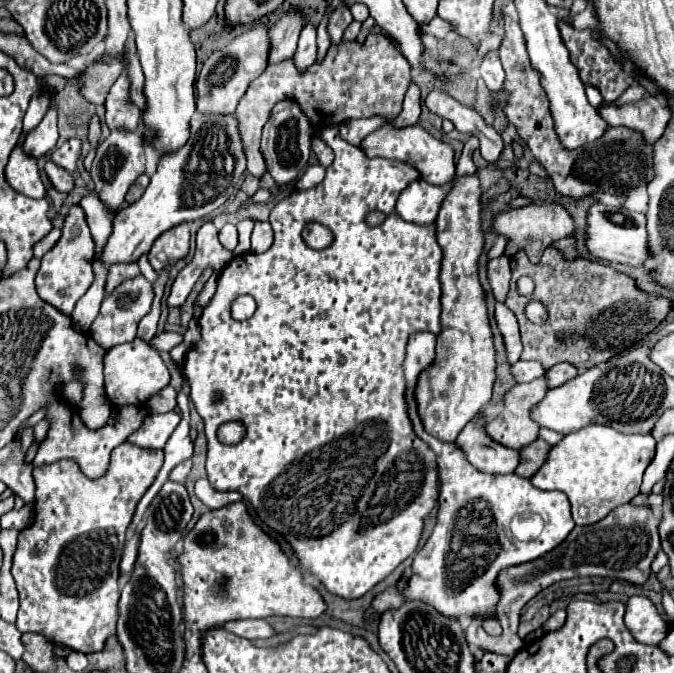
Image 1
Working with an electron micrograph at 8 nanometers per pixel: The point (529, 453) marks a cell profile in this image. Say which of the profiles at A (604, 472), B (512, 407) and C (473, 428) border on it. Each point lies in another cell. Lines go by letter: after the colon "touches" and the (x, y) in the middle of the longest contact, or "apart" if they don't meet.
A: touches (544, 464)
B: touches (529, 444)
C: touches (519, 460)

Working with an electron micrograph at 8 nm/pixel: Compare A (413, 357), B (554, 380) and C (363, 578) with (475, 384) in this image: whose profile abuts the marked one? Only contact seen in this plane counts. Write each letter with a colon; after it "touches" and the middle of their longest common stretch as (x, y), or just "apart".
A: touches (430, 364)
B: apart
C: touches (440, 277)

